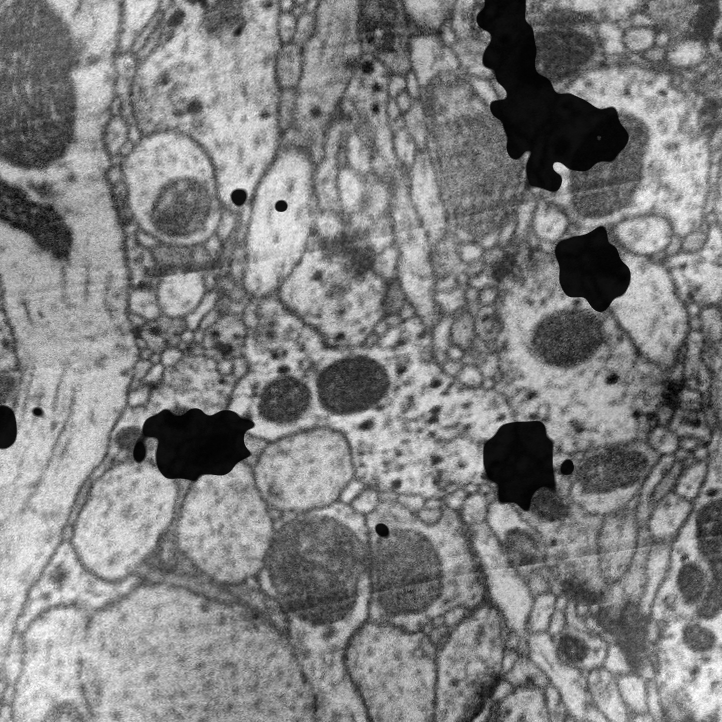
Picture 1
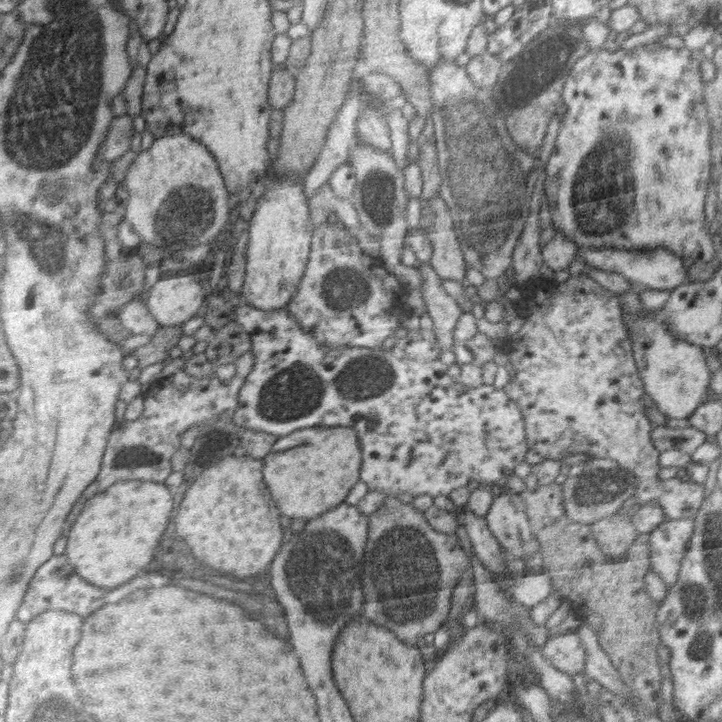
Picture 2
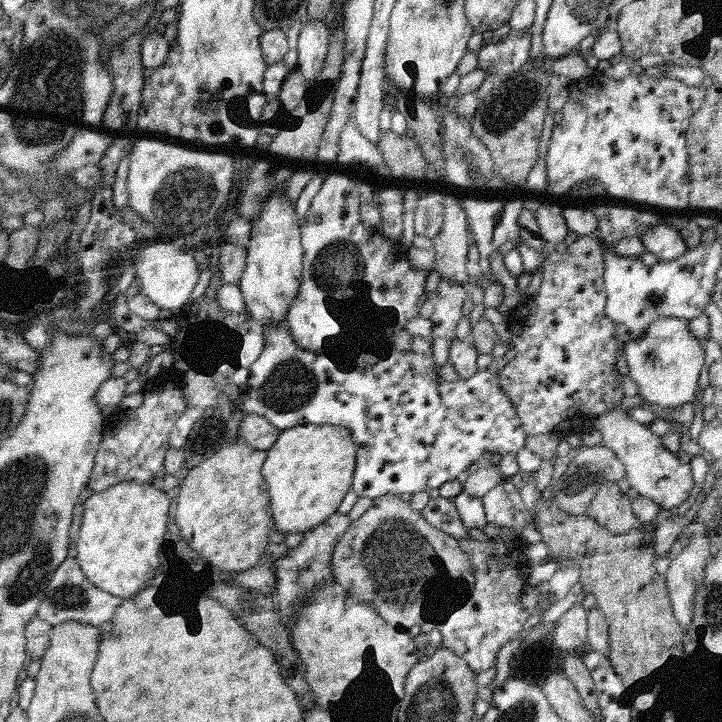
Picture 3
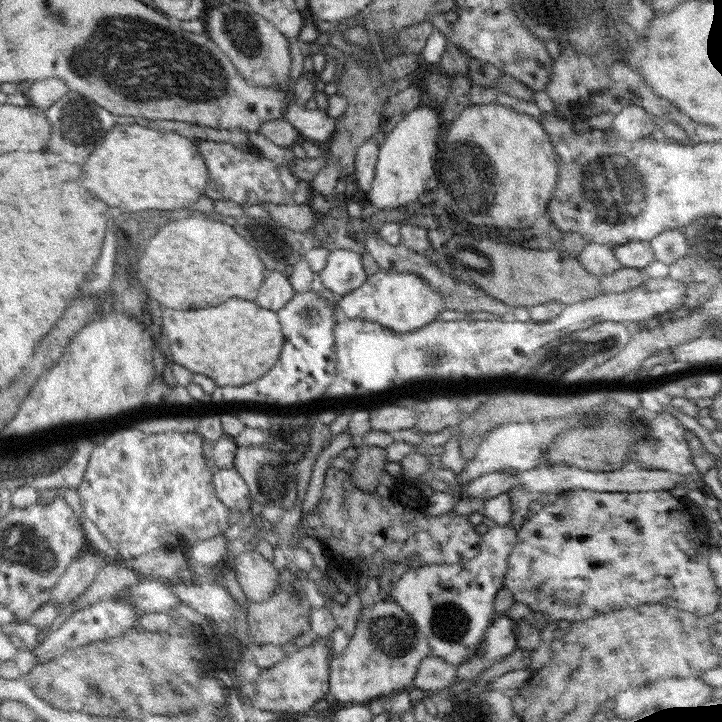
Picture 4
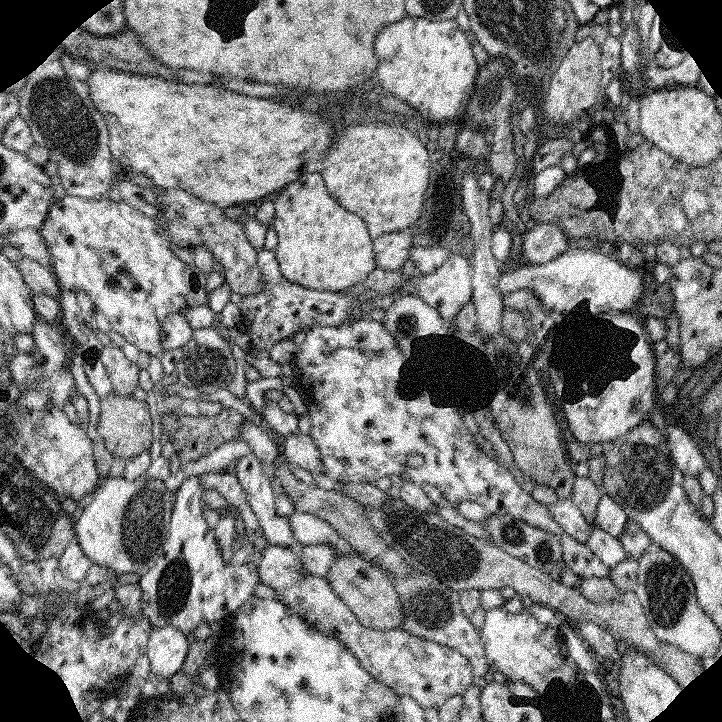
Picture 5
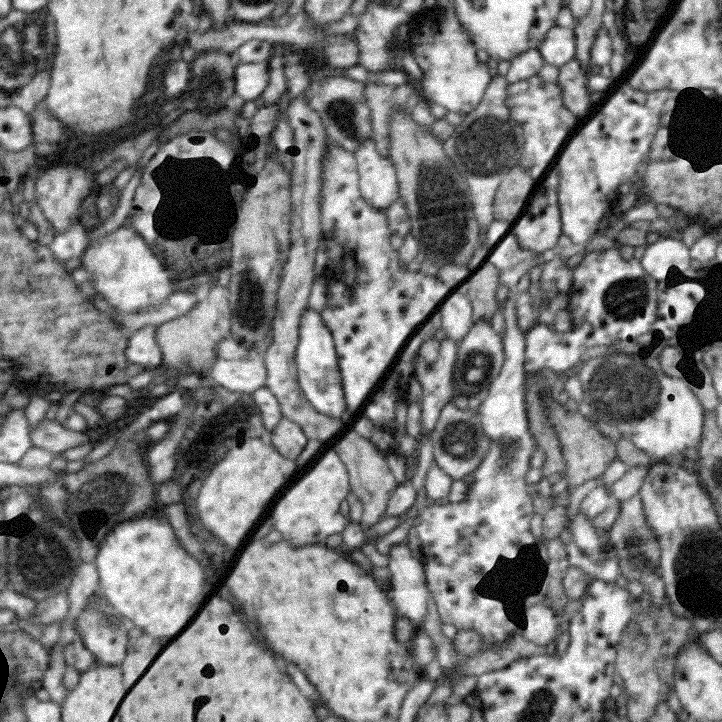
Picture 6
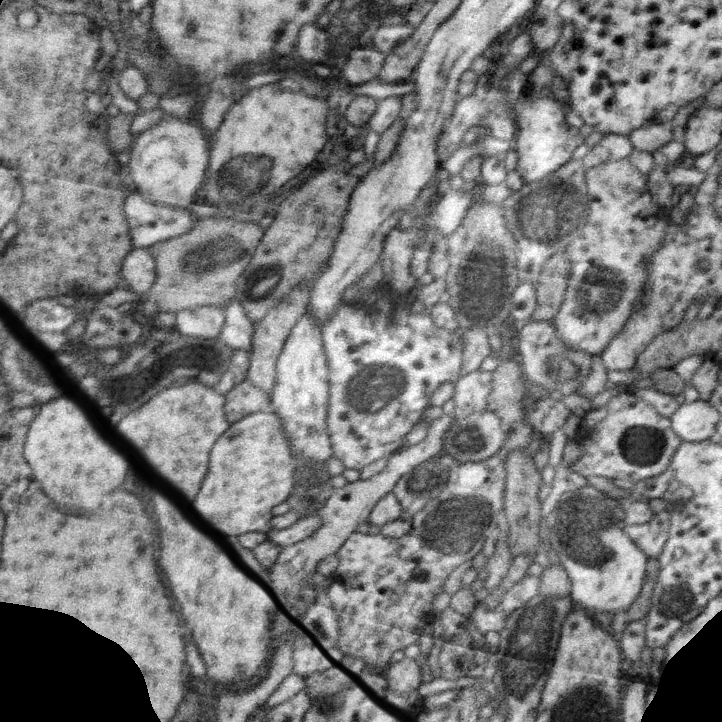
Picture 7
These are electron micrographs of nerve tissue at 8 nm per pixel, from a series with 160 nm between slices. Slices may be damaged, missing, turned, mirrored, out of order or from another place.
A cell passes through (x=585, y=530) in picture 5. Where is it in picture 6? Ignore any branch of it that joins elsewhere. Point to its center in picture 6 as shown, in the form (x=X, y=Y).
(x=373, y=480)

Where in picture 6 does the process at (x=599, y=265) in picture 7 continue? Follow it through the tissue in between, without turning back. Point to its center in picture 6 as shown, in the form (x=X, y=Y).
(x=551, y=135)

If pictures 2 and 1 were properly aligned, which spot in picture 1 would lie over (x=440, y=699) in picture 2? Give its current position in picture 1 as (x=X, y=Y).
(x=448, y=678)

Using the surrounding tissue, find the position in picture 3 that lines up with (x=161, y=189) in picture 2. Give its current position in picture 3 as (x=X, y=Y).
(x=159, y=166)

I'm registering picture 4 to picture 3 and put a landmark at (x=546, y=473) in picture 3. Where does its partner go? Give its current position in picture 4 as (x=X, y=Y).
(x=272, y=548)

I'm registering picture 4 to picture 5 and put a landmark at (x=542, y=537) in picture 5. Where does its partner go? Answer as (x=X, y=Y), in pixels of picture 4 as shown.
(x=596, y=324)

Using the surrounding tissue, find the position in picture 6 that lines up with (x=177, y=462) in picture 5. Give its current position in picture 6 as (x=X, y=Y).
(x=561, y=393)

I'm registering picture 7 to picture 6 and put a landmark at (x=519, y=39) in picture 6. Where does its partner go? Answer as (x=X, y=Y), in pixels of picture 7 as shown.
(x=622, y=113)

